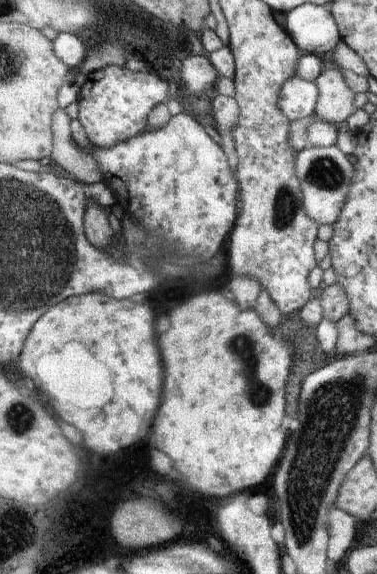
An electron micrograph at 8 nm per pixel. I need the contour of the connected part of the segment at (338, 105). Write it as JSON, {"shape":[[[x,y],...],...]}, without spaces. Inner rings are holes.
{"shape":[[[326,64],[323,72],[315,79],[318,99],[314,107],[316,117],[330,125],[345,122],[357,109],[354,94],[346,85],[342,70],[335,64]]]}

